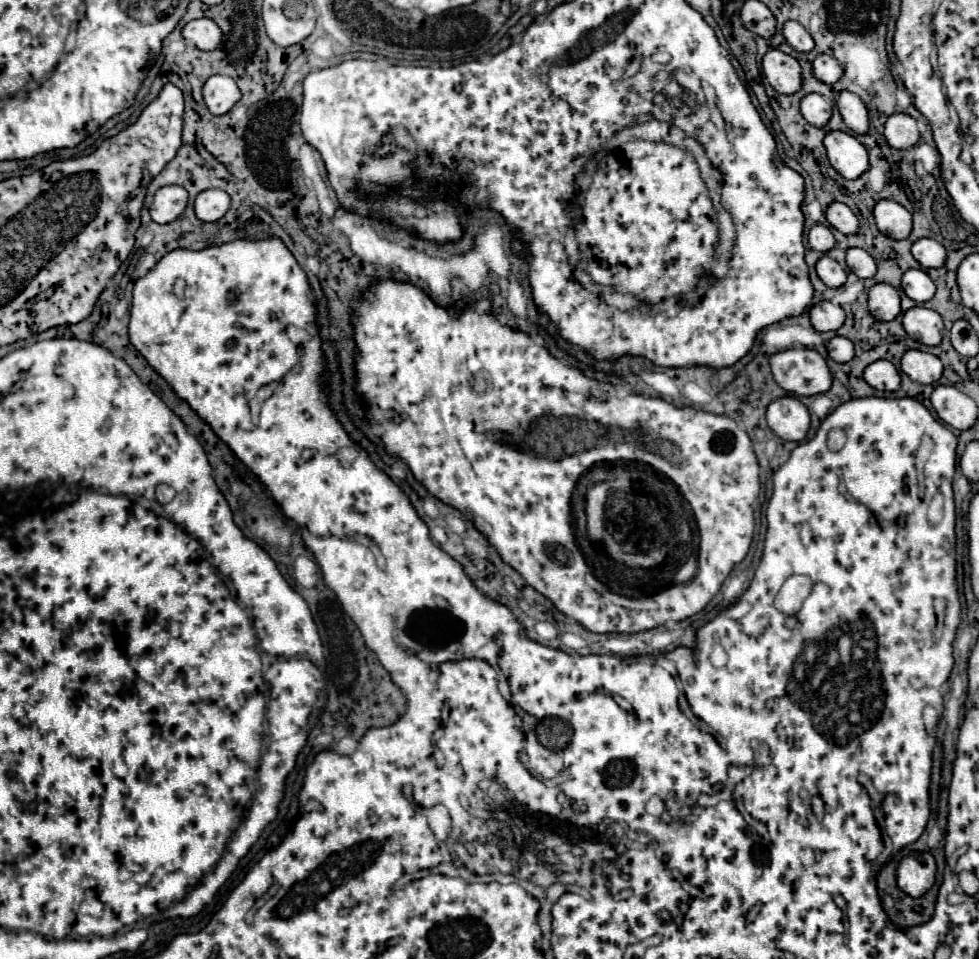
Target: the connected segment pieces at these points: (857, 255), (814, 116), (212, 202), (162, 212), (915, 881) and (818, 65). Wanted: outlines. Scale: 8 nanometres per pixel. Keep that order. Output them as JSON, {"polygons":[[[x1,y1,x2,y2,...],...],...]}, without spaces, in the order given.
{"polygons":[[[850,248,846,252,846,264,858,278,872,278,876,274,874,258,862,248]],[[806,94,800,102,800,110,810,124,822,128,832,116,832,102,822,94]],[[204,190,196,196,194,212,202,222,220,220,230,208,230,196,224,190]],[[164,186,154,194,150,216,158,224,168,224,184,212,186,202,188,202,188,194,182,186]],[[910,852,904,856,896,870,898,888,912,898,922,896,932,888,936,876,936,862,930,852]],[[818,54,812,62,812,70,814,70,814,76,826,84,836,82,844,72,844,68,838,64,838,60,832,58,830,54]]]}

